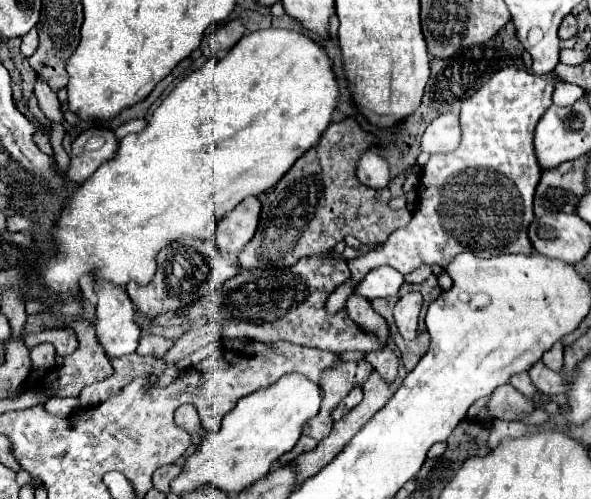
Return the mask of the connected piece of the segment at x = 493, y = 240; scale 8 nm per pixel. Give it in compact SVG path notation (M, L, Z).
M506 67L496 71L472 97L462 101L460 109L460 127L462 143L456 151L446 155L432 155L422 169L420 177L420 199L412 213L412 221L406 227L400 227L388 237L388 241L370 253L364 253L352 261L348 267L352 271L350 281L339 286L329 297L326 311L336 313L345 306L346 298L353 292L354 285L364 279L364 275L376 267L388 265L400 271L402 275L412 273L420 265L440 265L446 267L452 257L462 251L470 251L478 257L498 257L506 253L532 253L532 243L528 241L528 225L534 219L532 199L534 189L540 181L540 163L534 153L534 129L546 109L552 105L552 91L562 77L534 75L518 67Z

